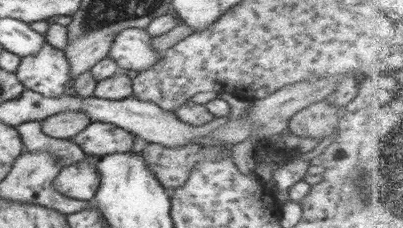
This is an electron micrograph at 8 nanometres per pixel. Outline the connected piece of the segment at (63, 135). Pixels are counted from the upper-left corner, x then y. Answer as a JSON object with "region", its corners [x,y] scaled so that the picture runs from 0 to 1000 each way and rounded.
{"region":[[[156,487],[104,522],[102,575],[129,605],[166,614],[206,575],[228,522],[203,487]]]}

